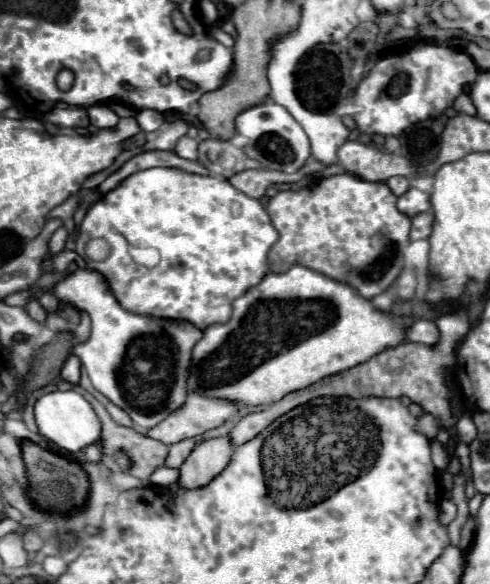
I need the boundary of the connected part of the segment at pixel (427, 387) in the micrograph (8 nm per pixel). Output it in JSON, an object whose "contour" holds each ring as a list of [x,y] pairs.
{"contour":[[[459,312],[459,314],[445,314],[445,320],[437,320],[437,328],[441,332],[441,338],[435,346],[425,346],[425,344],[415,344],[415,342],[405,340],[403,344],[399,344],[395,348],[385,348],[383,352],[375,354],[371,360],[367,360],[363,364],[357,364],[345,372],[335,374],[335,376],[323,378],[323,380],[319,380],[307,388],[301,388],[299,392],[291,392],[283,400],[267,406],[261,412],[245,414],[235,424],[235,428],[229,432],[231,442],[235,446],[239,446],[239,444],[253,440],[273,420],[287,414],[295,406],[301,406],[301,404],[305,404],[313,398],[319,398],[319,396],[329,396],[329,398],[331,396],[347,396],[347,398],[369,398],[369,396],[399,398],[399,396],[407,396],[415,404],[419,404],[425,412],[439,418],[439,422],[447,430],[451,430],[451,426],[459,420],[459,416],[453,416],[451,408],[447,408],[447,392],[445,392],[445,384],[443,384],[443,364],[455,364],[455,346],[459,344],[459,338],[463,340],[463,336],[469,332],[469,322],[463,318],[465,318],[463,312]]]}

